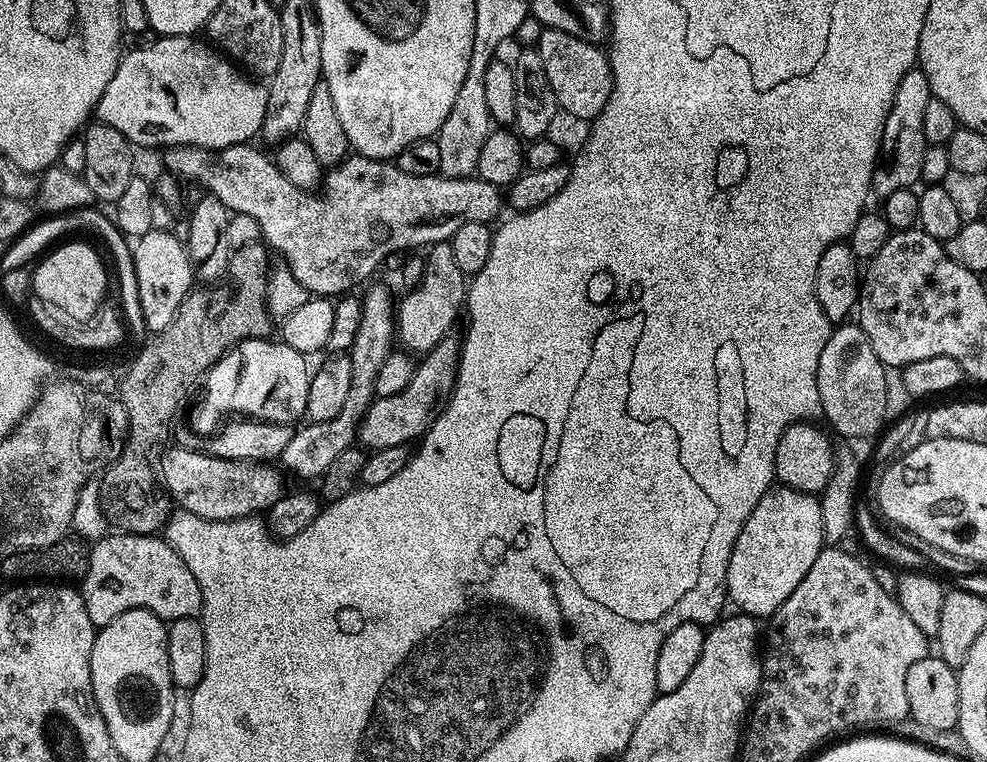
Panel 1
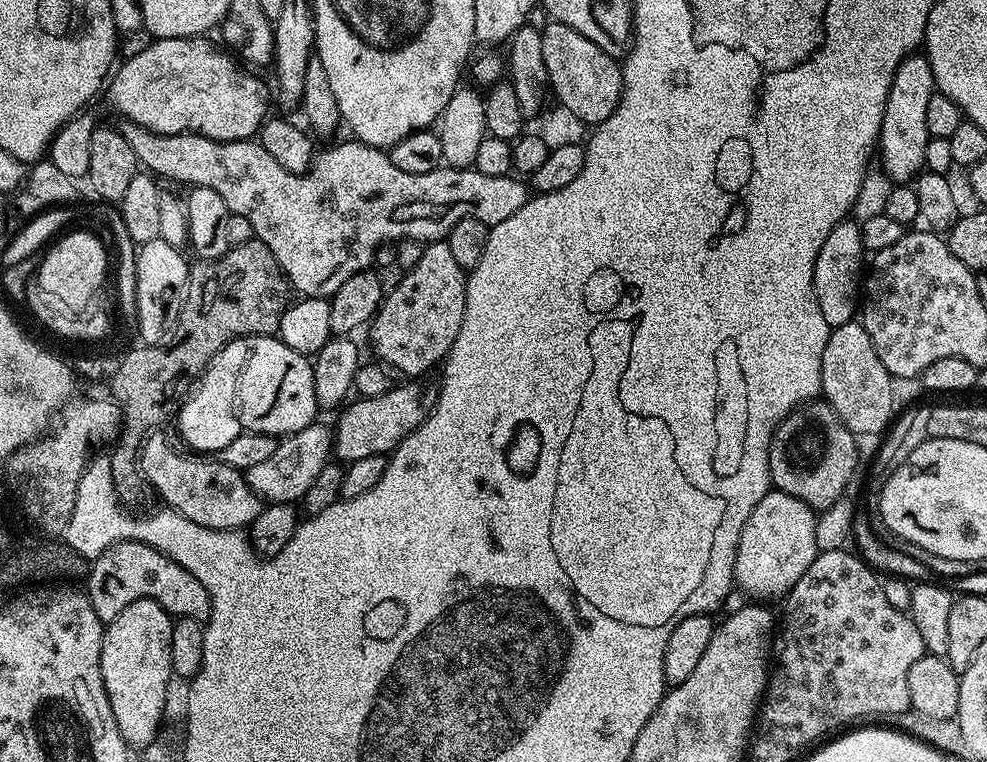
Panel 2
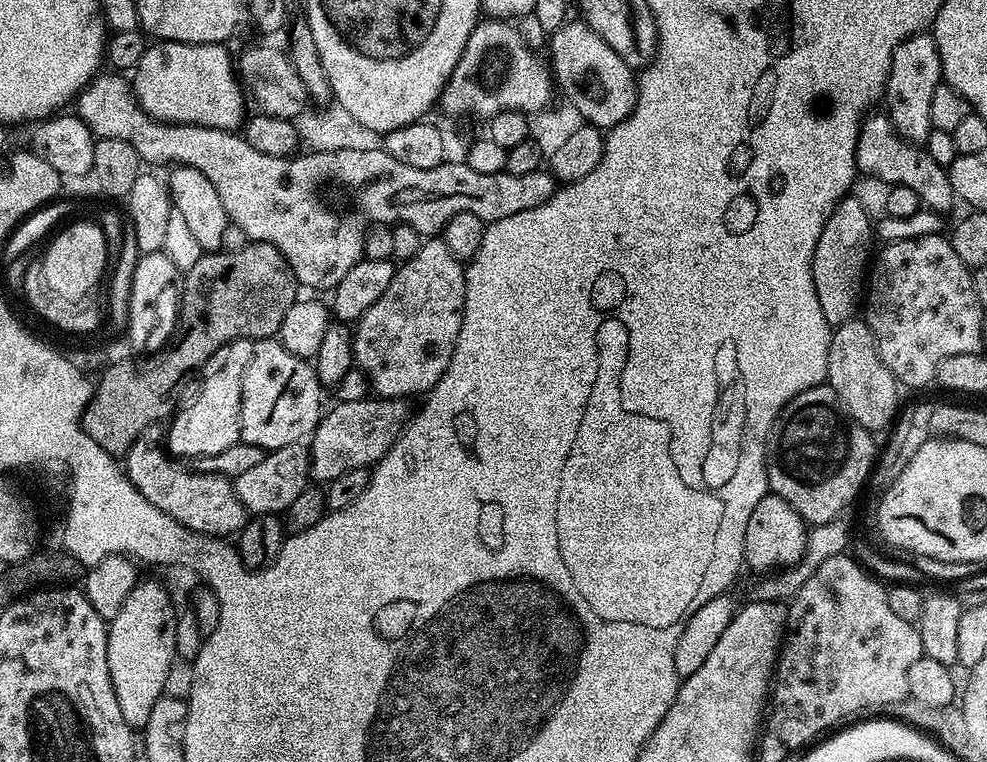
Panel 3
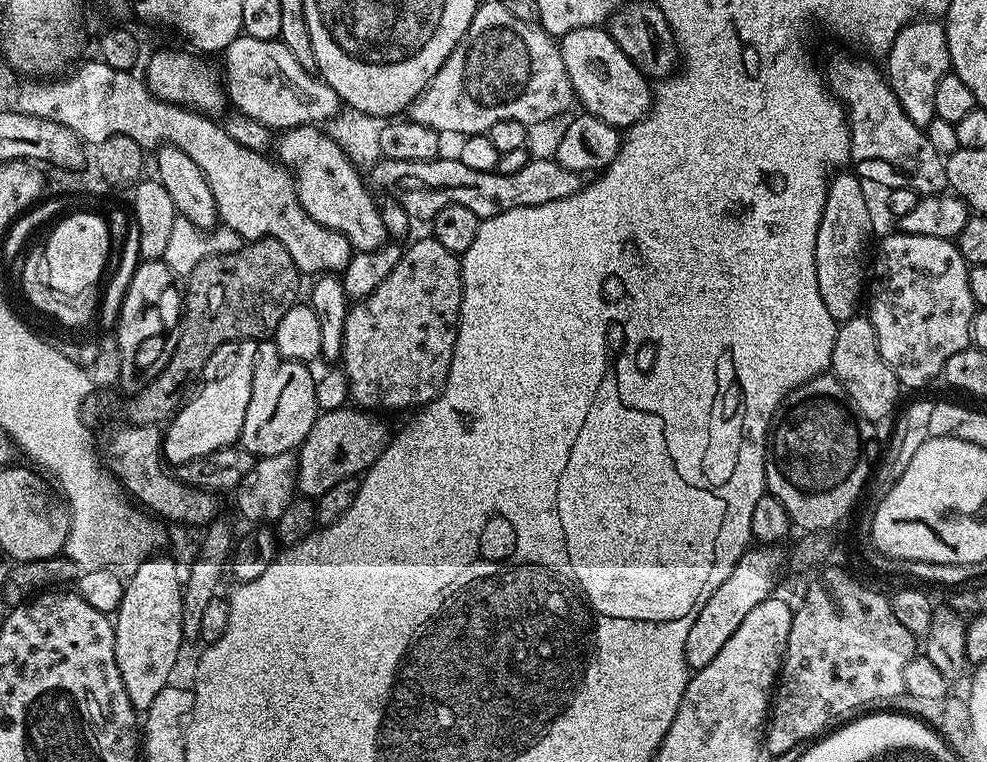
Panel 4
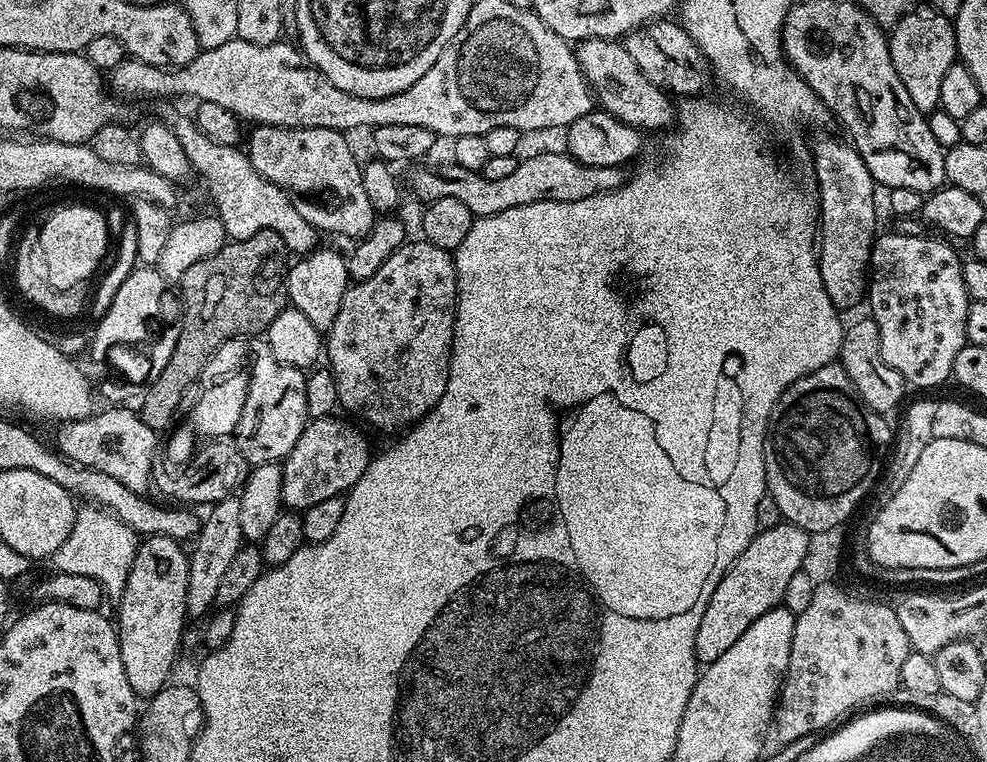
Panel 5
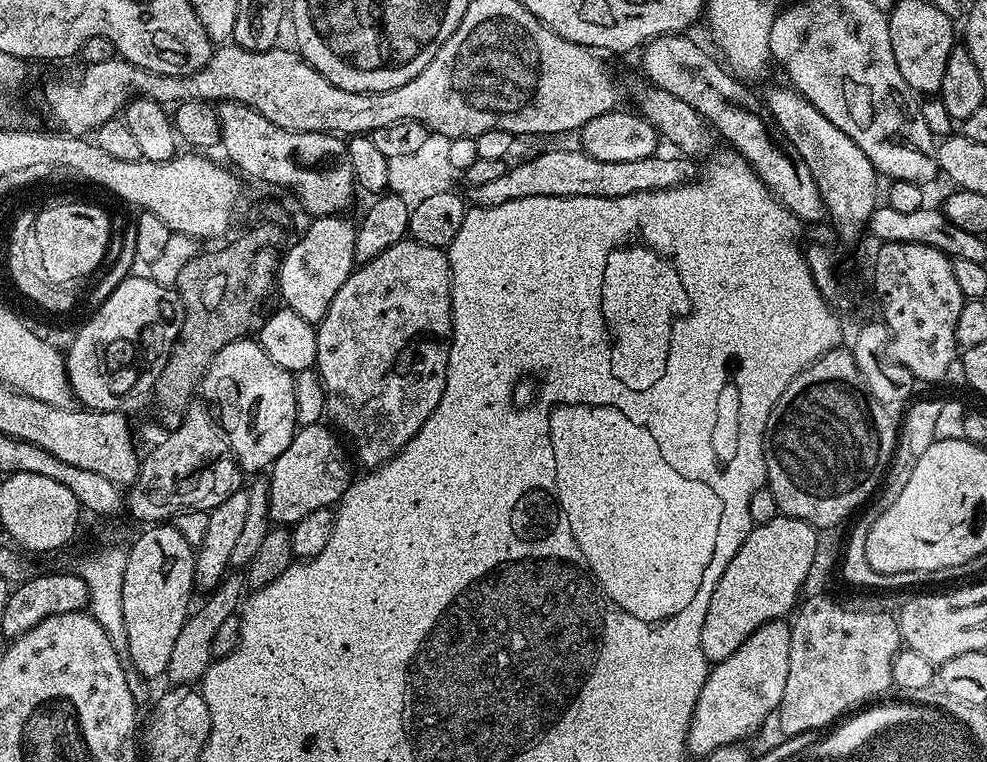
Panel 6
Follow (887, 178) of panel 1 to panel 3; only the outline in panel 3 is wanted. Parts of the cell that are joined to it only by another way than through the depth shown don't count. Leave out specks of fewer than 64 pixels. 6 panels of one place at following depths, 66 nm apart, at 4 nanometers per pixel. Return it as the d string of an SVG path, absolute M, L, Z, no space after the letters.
M932 35L911 36L902 42L902 46L898 46L898 50L894 50L882 100L883 103L888 103L886 115L901 138L913 142L927 141L928 135L933 130L930 122L930 101L934 90L938 90L941 82L942 62Z

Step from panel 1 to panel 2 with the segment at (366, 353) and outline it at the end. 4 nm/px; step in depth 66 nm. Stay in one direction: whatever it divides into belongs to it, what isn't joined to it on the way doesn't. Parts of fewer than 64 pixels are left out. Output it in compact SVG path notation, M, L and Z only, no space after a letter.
M315 423L283 437L277 443L274 454L264 459L258 466L250 466L244 472L250 490L260 495L268 504L296 504L303 501L306 490L314 483L314 478L322 471L322 466L330 462L334 452L334 432L331 427L319 428Z

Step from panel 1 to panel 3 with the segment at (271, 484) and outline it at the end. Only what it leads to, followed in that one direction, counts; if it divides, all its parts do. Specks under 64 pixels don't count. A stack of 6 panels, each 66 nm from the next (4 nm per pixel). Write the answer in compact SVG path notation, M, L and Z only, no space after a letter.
M151 424L149 428L142 430L140 437L130 446L128 455L123 457L122 467L128 474L128 481L135 486L138 494L142 494L142 498L146 498L146 502L158 506L158 510L162 510L162 514L170 514L170 518L174 518L174 522L186 526L191 532L198 532L201 536L217 538L231 537L231 532L232 535L239 534L245 524L248 523L250 513L242 506L242 502L236 493L235 483L229 477L199 470L191 472L188 468L179 468L175 463L179 464L169 455L162 443L161 425Z

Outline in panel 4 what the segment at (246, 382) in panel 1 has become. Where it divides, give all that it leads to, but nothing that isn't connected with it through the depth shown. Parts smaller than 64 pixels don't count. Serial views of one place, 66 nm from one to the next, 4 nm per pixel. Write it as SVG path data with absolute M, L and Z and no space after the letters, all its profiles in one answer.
M269 342L264 347L253 367L251 408L242 426L239 447L257 458L299 449L306 434L310 434L310 426L314 426L318 415L316 376L308 368L311 367L307 363L283 356L275 343Z

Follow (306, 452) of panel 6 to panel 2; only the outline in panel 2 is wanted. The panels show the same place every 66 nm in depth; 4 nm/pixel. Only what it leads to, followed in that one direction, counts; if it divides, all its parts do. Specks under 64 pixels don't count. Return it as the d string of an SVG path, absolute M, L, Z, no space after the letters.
M412 378L407 382L400 382L404 384L397 388L396 385L389 387L386 394L378 394L374 398L353 399L339 413L340 421L334 424L335 459L351 462L358 458L391 454L411 432L416 432L418 426L424 424L425 418L431 416L433 408L437 407L437 389L433 385L431 388L430 385L423 384L424 382L423 379Z

